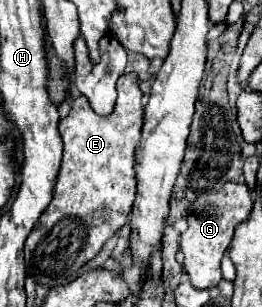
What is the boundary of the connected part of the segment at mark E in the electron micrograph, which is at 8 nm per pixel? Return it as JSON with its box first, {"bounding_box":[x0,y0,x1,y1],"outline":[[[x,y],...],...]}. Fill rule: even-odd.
{"bounding_box":[25,75,143,287],"outline":[[[123,75],[123,77],[117,81],[117,93],[119,93],[117,105],[115,105],[115,111],[113,111],[111,115],[107,115],[107,117],[97,115],[97,113],[89,107],[89,101],[85,101],[83,95],[81,95],[81,97],[77,97],[77,99],[73,101],[73,107],[71,107],[69,115],[59,123],[59,135],[61,135],[61,139],[63,139],[63,161],[61,161],[61,169],[59,169],[57,183],[55,183],[55,189],[53,189],[53,201],[51,201],[49,207],[43,211],[41,219],[37,221],[37,225],[33,227],[33,231],[29,233],[27,243],[25,243],[25,273],[27,273],[27,277],[33,277],[37,285],[49,285],[49,287],[51,287],[51,285],[61,285],[65,279],[69,279],[73,273],[77,273],[89,259],[93,259],[93,257],[101,251],[103,243],[105,243],[119,227],[123,227],[123,225],[127,223],[127,215],[129,215],[129,211],[131,211],[131,207],[133,207],[135,185],[137,185],[137,183],[135,183],[135,151],[137,151],[137,143],[139,143],[139,139],[141,139],[141,127],[143,127],[143,107],[141,107],[141,97],[143,97],[143,93],[141,93],[141,89],[139,89],[139,85],[137,85],[137,77],[135,77],[135,75]]]}

